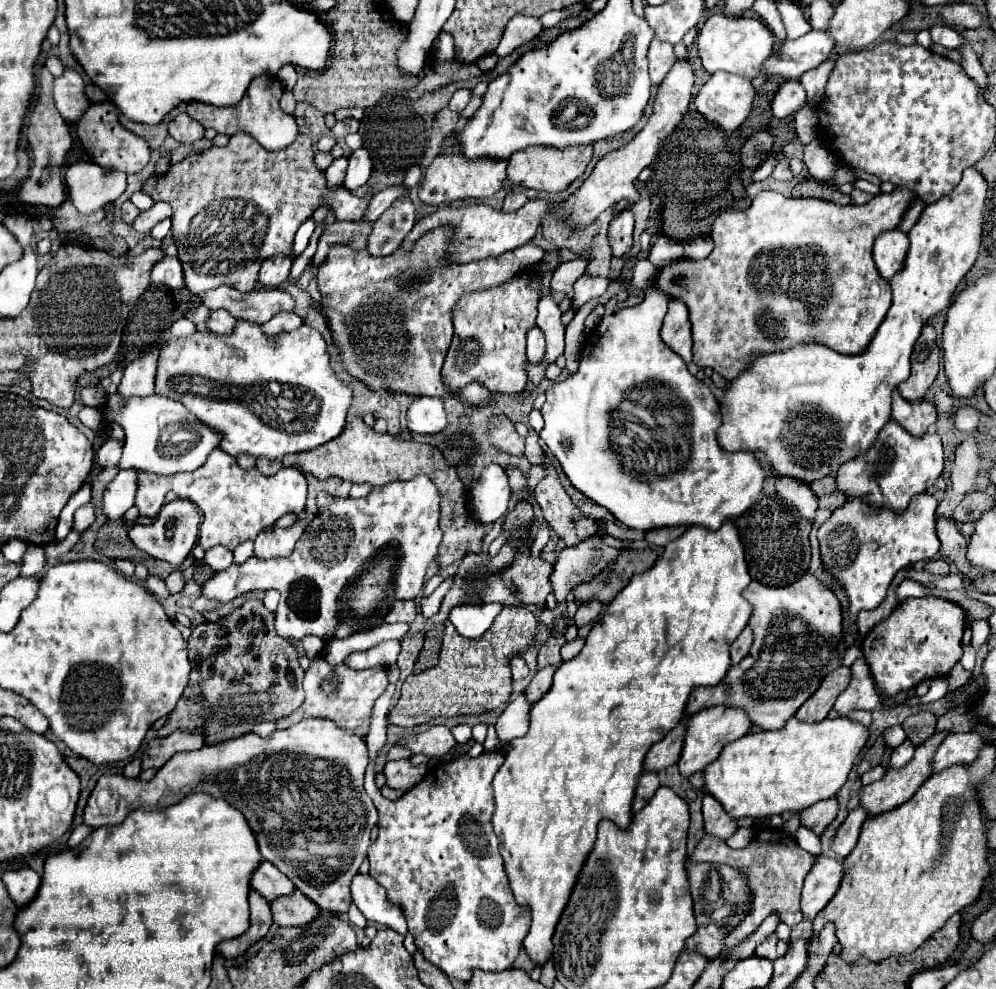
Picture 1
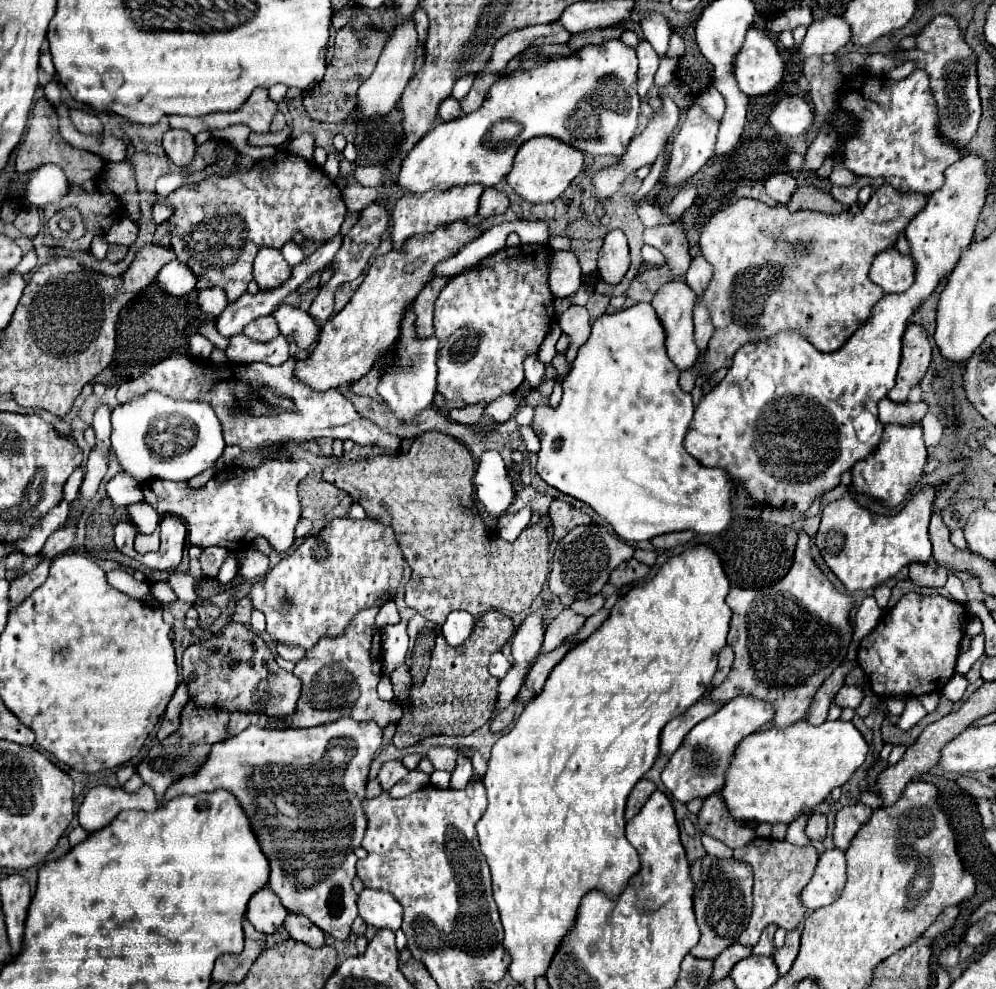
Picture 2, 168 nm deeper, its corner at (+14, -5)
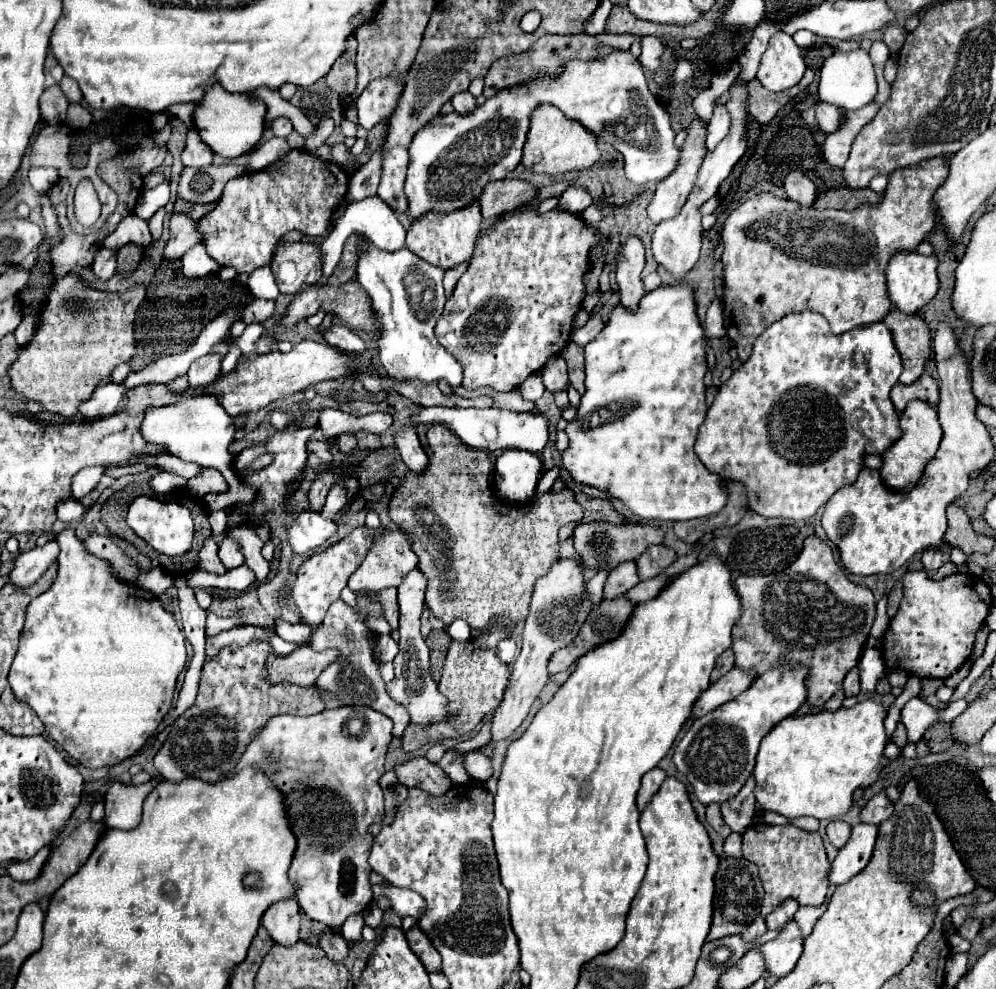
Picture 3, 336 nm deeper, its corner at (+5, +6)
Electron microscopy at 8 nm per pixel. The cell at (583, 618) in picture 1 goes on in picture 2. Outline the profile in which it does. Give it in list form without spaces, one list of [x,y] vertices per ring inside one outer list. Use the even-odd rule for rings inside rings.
[[[592,595],[592,597],[588,597],[588,599],[576,599],[576,601],[570,605],[570,609],[572,609],[574,613],[578,613],[578,615],[590,617],[590,615],[594,615],[596,611],[600,611],[602,605],[604,605],[604,597],[602,597],[602,595]]]

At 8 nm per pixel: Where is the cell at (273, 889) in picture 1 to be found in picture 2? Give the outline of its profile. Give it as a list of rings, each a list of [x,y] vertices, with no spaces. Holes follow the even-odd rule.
[[[264,887],[250,897],[246,917],[258,931],[274,933],[282,925],[286,913],[288,911],[286,911],[286,907],[282,907],[280,899],[276,895],[272,895],[272,891],[268,891],[268,887]]]

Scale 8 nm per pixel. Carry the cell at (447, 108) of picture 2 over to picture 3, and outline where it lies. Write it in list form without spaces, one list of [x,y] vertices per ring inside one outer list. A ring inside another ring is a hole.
[[[461,92],[461,94],[453,96],[451,102],[453,102],[455,112],[459,112],[459,114],[469,114],[469,112],[473,112],[477,108],[477,98],[473,94],[469,94],[469,92]]]

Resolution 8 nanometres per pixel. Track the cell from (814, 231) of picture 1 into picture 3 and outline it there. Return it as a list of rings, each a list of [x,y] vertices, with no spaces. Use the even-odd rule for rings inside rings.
[[[939,156],[923,160],[917,166],[899,168],[889,176],[889,186],[881,204],[865,204],[853,212],[801,208],[797,202],[781,200],[767,192],[761,192],[735,208],[721,230],[721,240],[725,244],[721,260],[725,264],[725,328],[739,352],[739,360],[745,362],[751,356],[753,344],[765,328],[793,312],[813,310],[823,314],[829,320],[833,334],[881,322],[891,310],[885,268],[893,254],[913,252],[917,244],[937,228],[933,194],[945,182],[947,174],[949,164]]]

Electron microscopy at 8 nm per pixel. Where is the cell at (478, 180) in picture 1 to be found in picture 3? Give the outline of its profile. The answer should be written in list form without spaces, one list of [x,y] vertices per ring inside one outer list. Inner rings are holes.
[[[469,204],[469,208],[463,208],[461,212],[451,212],[449,216],[421,216],[421,220],[415,220],[411,224],[411,230],[407,232],[407,248],[421,260],[449,270],[473,258],[475,240],[481,232],[481,220],[483,216],[479,204]]]

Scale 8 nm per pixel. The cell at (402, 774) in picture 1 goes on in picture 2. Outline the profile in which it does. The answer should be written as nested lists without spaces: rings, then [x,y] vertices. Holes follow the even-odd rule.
[[[388,761],[380,767],[378,781],[384,791],[390,791],[390,787],[396,785],[398,781],[402,781],[406,777],[406,773],[408,773],[408,769],[400,761]]]

